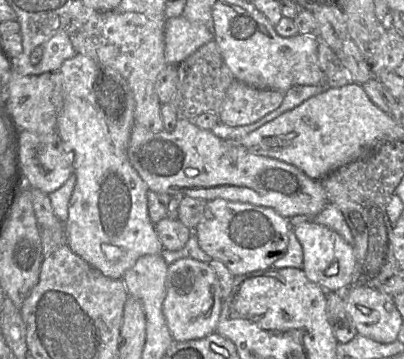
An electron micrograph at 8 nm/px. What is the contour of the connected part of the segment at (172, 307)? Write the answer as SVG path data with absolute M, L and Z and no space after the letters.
M182 258L168 265L163 314L174 341L201 339L216 332L221 305L220 281L209 263Z

